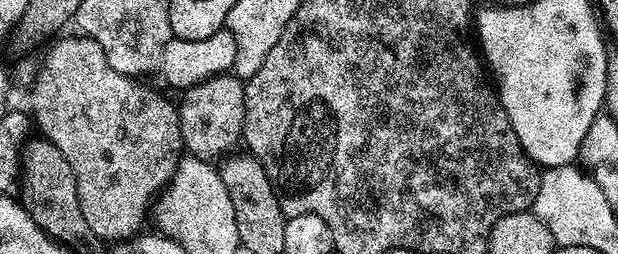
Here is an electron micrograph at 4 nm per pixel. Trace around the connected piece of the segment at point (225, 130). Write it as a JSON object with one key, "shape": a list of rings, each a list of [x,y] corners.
{"shape":[[[219,73],[213,77],[205,78],[183,91],[184,99],[179,99],[180,112],[180,140],[183,149],[189,155],[214,160],[218,154],[225,155],[230,146],[241,141],[244,132],[244,88],[245,83],[231,73]]]}

